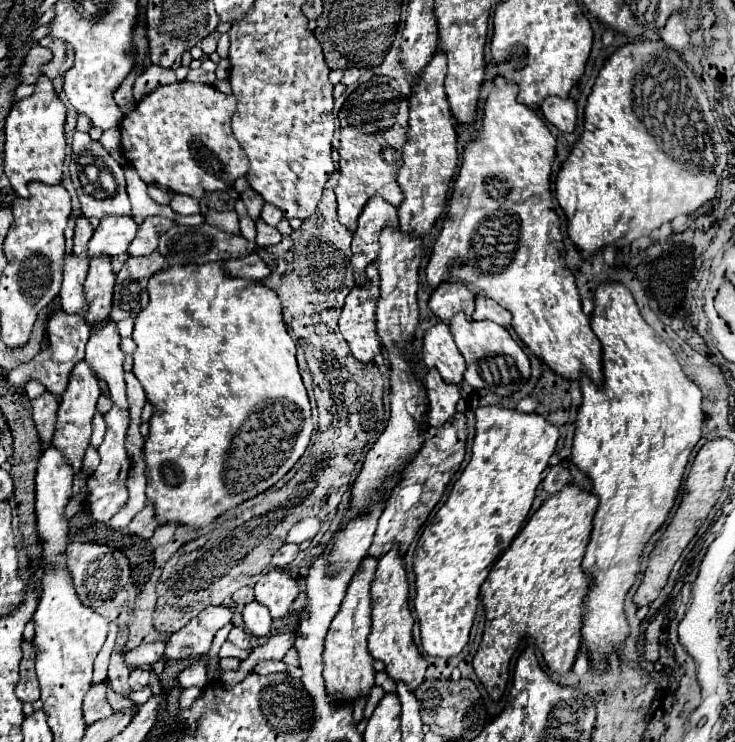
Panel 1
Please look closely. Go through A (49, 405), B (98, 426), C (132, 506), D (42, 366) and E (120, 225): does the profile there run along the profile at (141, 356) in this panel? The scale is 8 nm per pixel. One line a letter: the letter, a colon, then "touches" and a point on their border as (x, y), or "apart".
A: apart
B: apart
C: touches (145, 479)
D: apart
E: apart

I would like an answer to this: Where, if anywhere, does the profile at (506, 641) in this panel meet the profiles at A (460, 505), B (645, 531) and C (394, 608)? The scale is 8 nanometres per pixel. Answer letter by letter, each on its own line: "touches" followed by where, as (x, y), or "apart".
A: touches (499, 557)
B: touches (582, 560)
C: apart

